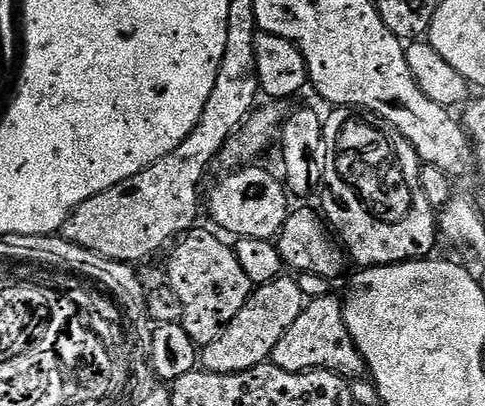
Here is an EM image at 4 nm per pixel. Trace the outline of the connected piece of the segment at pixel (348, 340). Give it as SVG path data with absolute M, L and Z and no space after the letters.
M334 295L307 300L302 314L284 331L284 339L276 343L273 365L284 371L306 373L313 369L327 369L347 379L367 376L366 360L360 355L356 343L346 326L346 311L341 300Z

